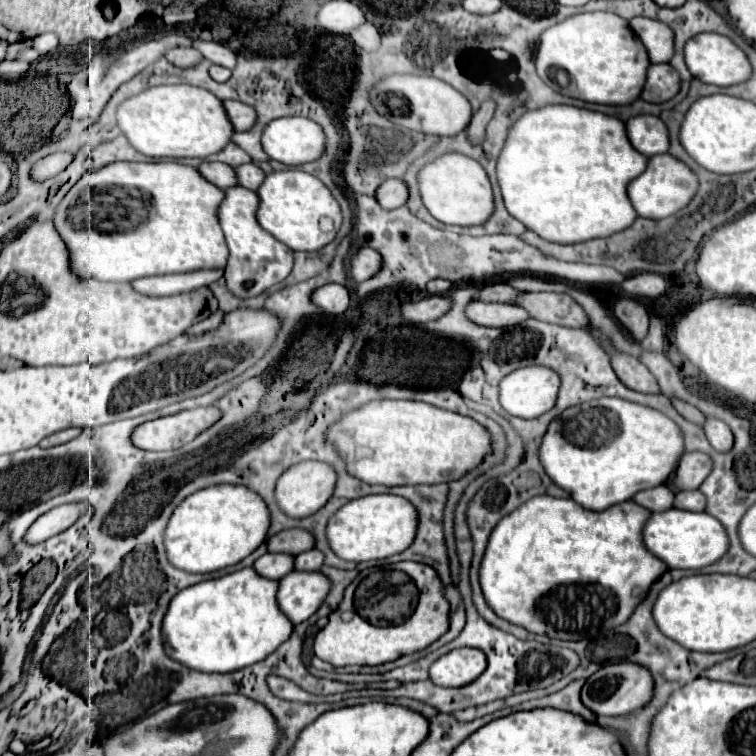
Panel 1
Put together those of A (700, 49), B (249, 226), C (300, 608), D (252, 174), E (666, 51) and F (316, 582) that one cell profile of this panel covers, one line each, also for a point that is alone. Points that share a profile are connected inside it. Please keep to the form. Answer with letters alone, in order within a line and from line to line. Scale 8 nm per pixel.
A
B
C F
D
E

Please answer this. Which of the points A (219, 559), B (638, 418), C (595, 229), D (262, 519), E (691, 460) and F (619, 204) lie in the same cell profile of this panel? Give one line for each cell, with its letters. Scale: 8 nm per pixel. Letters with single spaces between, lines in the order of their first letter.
A D
B
C F
E

